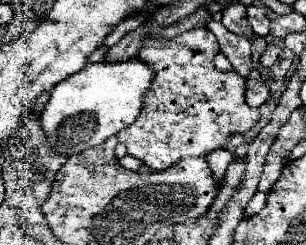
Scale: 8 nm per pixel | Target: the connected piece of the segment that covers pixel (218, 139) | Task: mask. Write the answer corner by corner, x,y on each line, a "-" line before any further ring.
206,27
186,31
172,41
146,39
138,57
156,69
156,77
138,119
116,133
128,155
156,171
164,171
184,157
204,157
224,147
228,135
254,127
258,115
246,105
246,79
238,73
216,71
212,61
218,51
220,45

